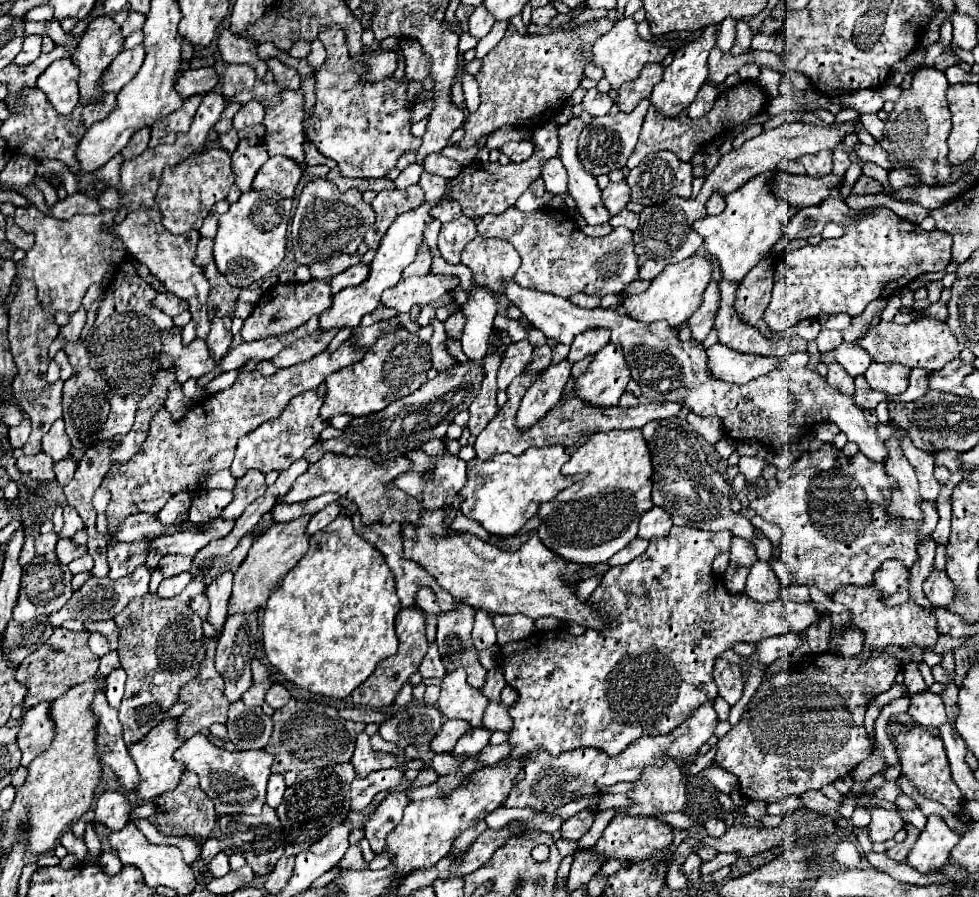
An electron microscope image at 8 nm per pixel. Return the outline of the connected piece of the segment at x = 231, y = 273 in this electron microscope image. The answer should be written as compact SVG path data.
M246 192L236 204L230 206L226 214L218 220L218 234L214 238L214 260L222 276L240 288L262 280L270 274L282 260L286 250L286 228L290 222L292 200L278 198L276 194L264 196L262 192Z

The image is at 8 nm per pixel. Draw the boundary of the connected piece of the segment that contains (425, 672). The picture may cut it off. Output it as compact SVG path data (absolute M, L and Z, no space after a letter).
M436 642L430 644L430 648L428 648L428 652L426 652L426 656L420 664L420 674L422 674L422 678L432 678L432 676L444 676L446 674L444 666L442 666L442 660L440 660L440 652L436 648Z

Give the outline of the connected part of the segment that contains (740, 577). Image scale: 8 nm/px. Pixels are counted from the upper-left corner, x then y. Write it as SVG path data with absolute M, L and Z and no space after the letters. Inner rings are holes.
M728 568L728 570L722 574L722 580L724 580L726 590L728 590L730 594L740 594L740 592L744 592L746 576L748 576L748 568Z

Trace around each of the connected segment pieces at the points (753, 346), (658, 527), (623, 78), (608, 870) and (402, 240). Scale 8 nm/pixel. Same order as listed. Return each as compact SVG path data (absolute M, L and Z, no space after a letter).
M728 280L720 282L720 310L714 320L714 328L718 332L718 342L736 350L736 352L750 352L750 354L760 354L760 356L786 356L792 352L806 352L808 342L800 336L784 336L776 342L766 340L758 328L754 326L744 326L732 312L732 302L734 302L734 292L738 284L732 284Z
M654 506L648 512L644 512L644 516L640 518L638 538L644 538L644 540L662 538L670 532L670 528L672 528L672 518L668 516L668 512Z
M626 16L622 20L616 20L612 30L606 32L604 36L600 36L596 40L596 44L592 46L594 64L604 70L604 78L610 82L612 90L618 90L624 82L634 80L640 74L644 64L648 64L648 62L662 62L668 52L670 52L668 48L656 46L656 44L646 42L644 38L640 38L638 32L636 32L636 22L630 16Z
M611 860L603 864L596 875L609 876L610 874L625 868L627 865L628 862L626 862L626 860Z
M440 200L436 202L430 202L430 204L422 204L410 212L404 212L400 214L392 224L390 228L386 230L386 234L382 236L382 242L380 242L380 248L374 256L374 260L368 264L370 272L368 272L368 278L354 286L354 288L344 288L340 290L338 294L334 294L334 300L332 300L332 308L328 308L328 312L322 312L320 314L320 328L324 330L330 330L330 328L342 328L342 326L358 326L360 324L360 318L364 314L370 314L372 310L378 308L380 304L380 296L386 288L392 288L398 284L400 280L400 274L402 270L414 262L416 254L418 254L418 246L422 244L422 236L424 236L424 230L436 220L430 212L434 206L438 206Z

